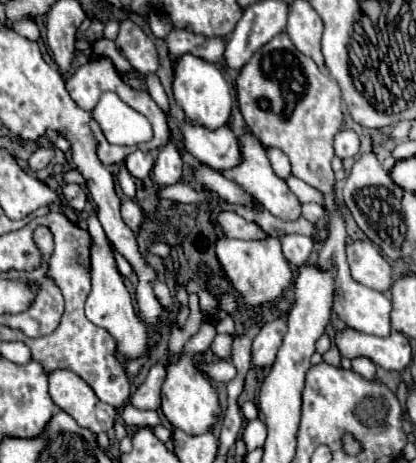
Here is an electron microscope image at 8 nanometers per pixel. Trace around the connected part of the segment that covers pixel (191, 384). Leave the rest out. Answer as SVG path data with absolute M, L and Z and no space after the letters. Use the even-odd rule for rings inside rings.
M203 323L197 334L184 345L184 352L177 362L167 364L163 388L161 388L161 410L165 418L179 430L187 434L203 434L211 430L217 422L219 400L211 382L193 366L193 356L206 351L217 334L216 328L210 323Z

